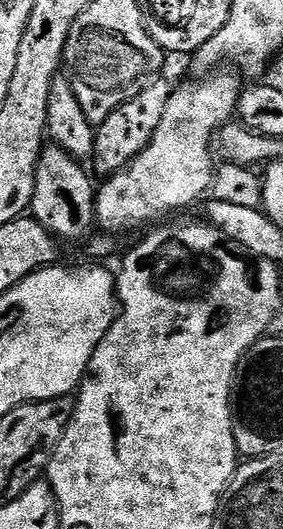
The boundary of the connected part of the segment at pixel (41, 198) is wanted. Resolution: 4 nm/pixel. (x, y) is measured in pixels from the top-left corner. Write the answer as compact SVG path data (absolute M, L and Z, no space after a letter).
M52 144L46 145L42 149L37 161L31 214L32 217L37 219L39 224L43 224L43 228L47 228L50 234L62 243L77 242L80 238L82 240L88 239L95 226L95 219L97 217L97 191L95 189L95 182L89 179L90 171L88 169L85 171L81 166L84 165L78 159L70 156L63 148Z

